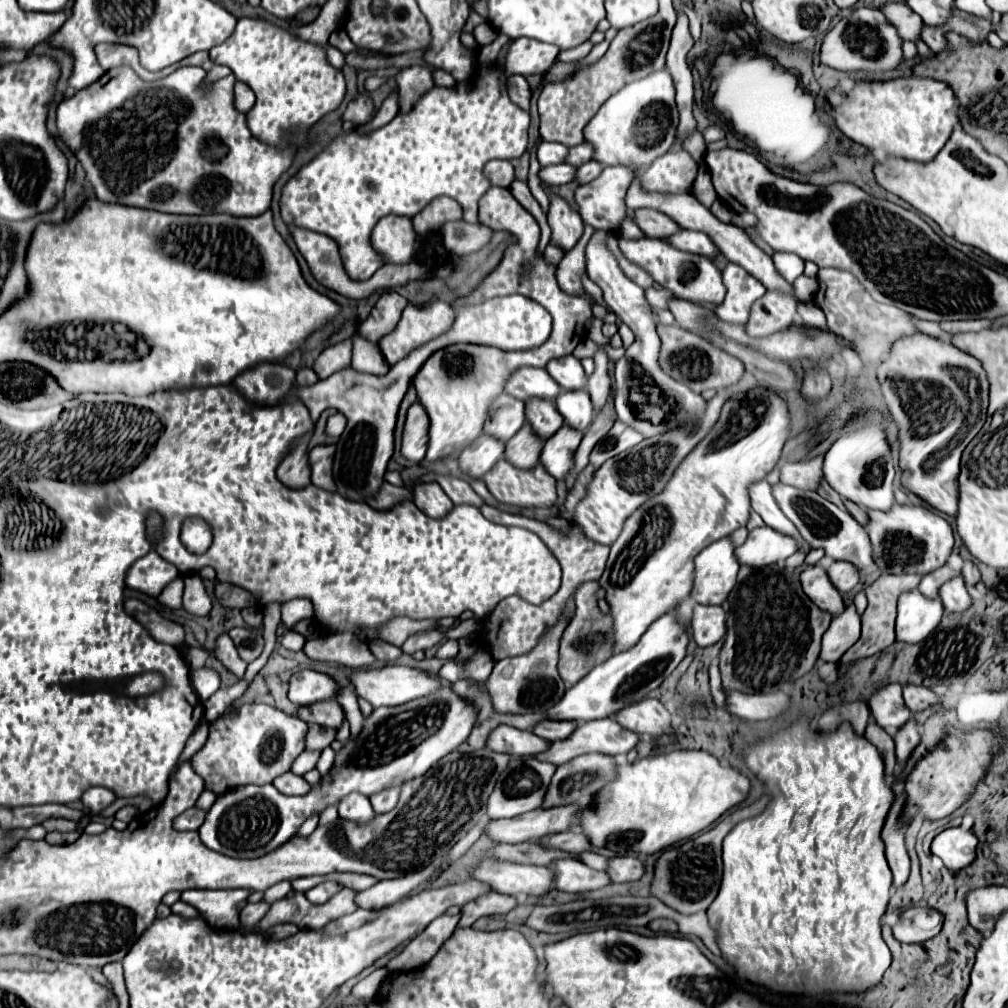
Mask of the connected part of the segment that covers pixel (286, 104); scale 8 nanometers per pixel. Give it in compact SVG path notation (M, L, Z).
M240 18L232 36L226 42L222 42L210 50L210 60L214 60L216 64L222 64L222 66L228 66L240 82L244 82L252 88L252 92L256 94L256 104L246 114L248 128L258 140L264 140L274 146L280 146L284 138L292 140L294 144L304 144L310 126L316 124L330 110L336 110L346 92L344 76L340 70L336 70L328 64L324 46L306 42L306 40L286 32L284 28L278 28L270 22L256 20L256 18Z

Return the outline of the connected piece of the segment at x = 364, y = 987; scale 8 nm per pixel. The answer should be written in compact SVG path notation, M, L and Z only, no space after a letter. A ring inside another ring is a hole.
M386 968L374 970L372 974L368 974L364 980L360 980L360 982L354 986L352 994L358 996L358 998L374 998L376 992L378 992L378 984L382 984L382 980L384 980L386 974L388 974Z

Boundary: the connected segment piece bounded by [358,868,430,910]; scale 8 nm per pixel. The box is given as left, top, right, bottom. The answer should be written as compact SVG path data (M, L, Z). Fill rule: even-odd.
M424 868L422 872L416 872L414 876L402 876L402 878L394 878L394 880L380 880L372 888L358 892L358 908L376 910L376 908L388 906L388 904L396 902L398 898L402 898L404 894L408 894L420 882L428 880L428 876L430 876L430 872L428 872L428 868Z

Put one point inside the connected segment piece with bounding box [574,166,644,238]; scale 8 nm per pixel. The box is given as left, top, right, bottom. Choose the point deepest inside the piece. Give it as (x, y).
(600, 203)

